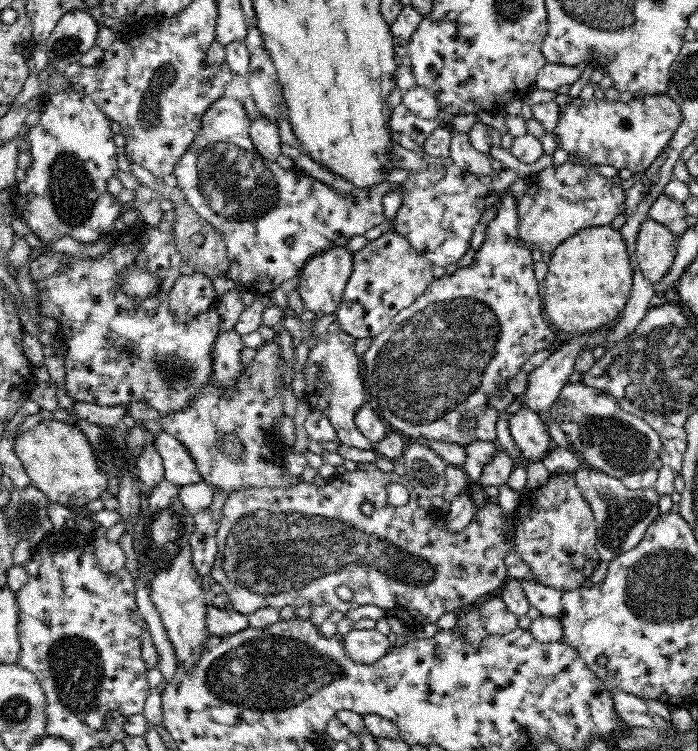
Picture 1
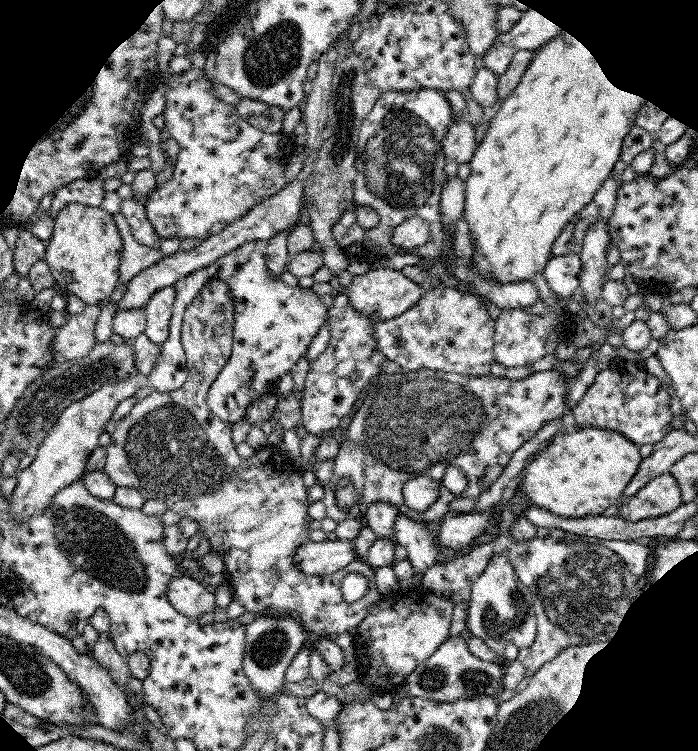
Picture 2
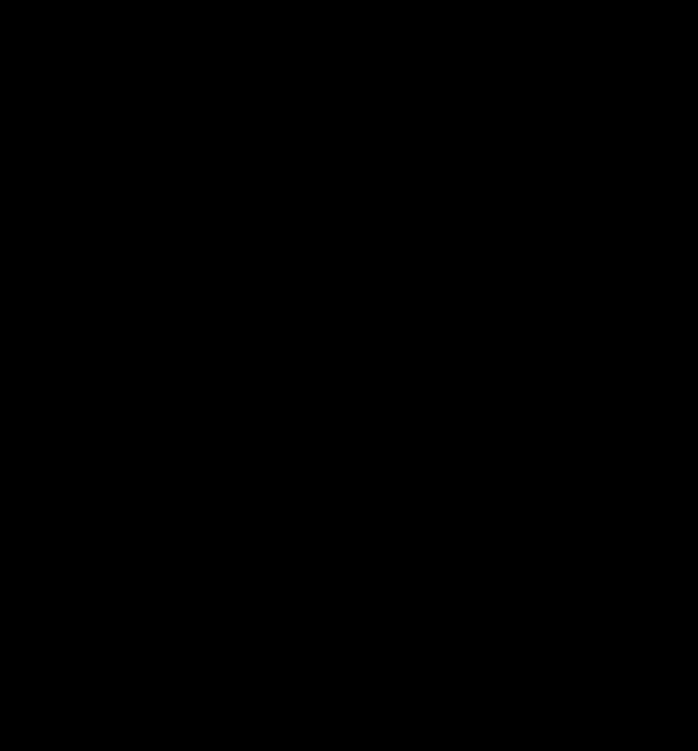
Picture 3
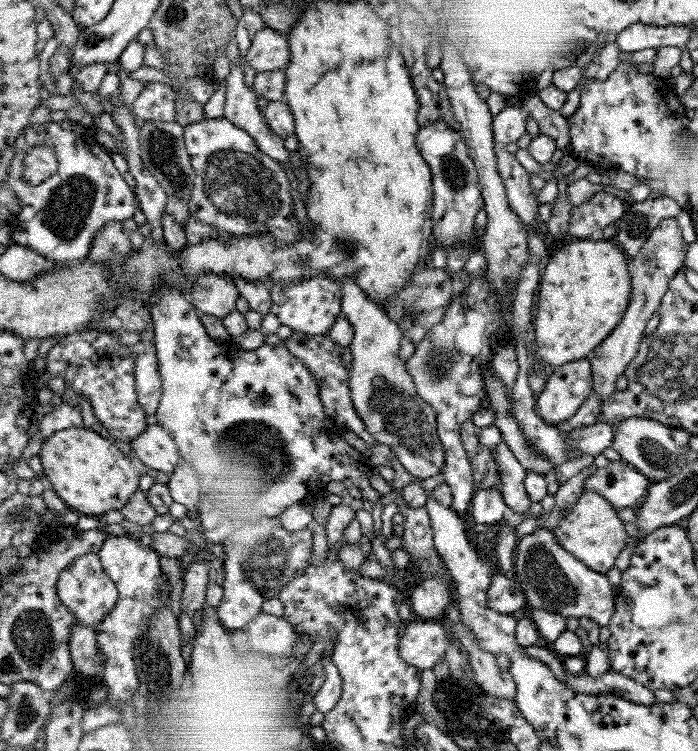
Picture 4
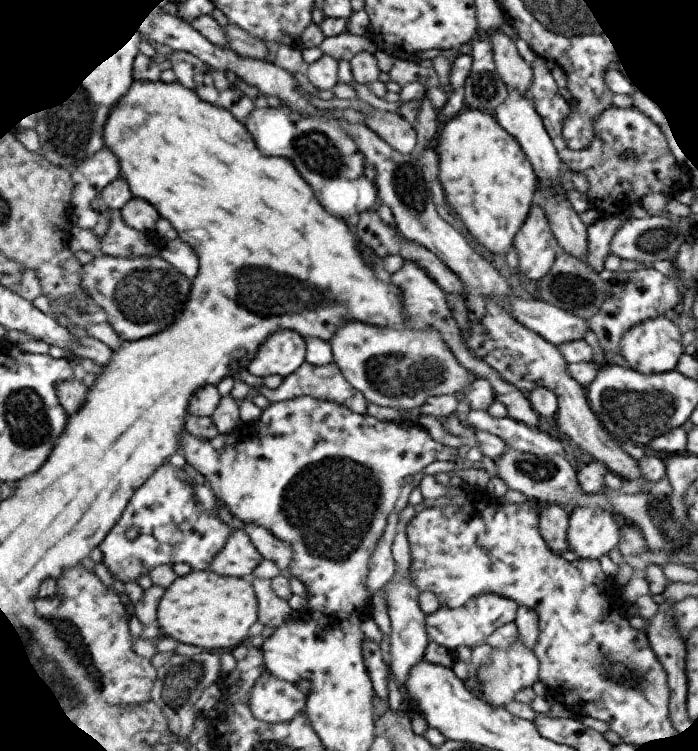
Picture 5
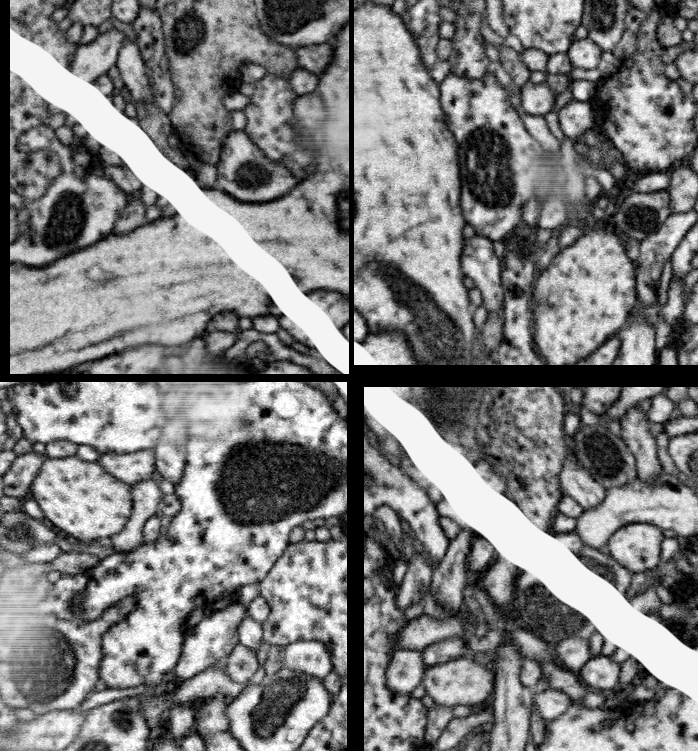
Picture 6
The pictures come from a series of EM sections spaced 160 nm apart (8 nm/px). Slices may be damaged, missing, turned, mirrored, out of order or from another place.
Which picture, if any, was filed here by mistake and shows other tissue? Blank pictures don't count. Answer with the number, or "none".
none

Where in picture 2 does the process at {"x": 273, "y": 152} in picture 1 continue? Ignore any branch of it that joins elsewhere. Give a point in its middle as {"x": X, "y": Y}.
{"x": 459, "y": 146}

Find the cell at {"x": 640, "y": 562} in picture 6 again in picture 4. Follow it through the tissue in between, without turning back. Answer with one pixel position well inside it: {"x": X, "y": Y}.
{"x": 593, "y": 532}

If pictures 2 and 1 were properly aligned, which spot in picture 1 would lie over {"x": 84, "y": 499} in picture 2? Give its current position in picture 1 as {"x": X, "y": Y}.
{"x": 240, "y": 647}

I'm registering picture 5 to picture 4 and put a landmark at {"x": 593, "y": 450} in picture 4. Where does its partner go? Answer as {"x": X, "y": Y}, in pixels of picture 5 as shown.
{"x": 587, "y": 283}

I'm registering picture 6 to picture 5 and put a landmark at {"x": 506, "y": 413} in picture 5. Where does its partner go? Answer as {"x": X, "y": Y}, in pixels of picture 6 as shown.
{"x": 448, "y": 530}

